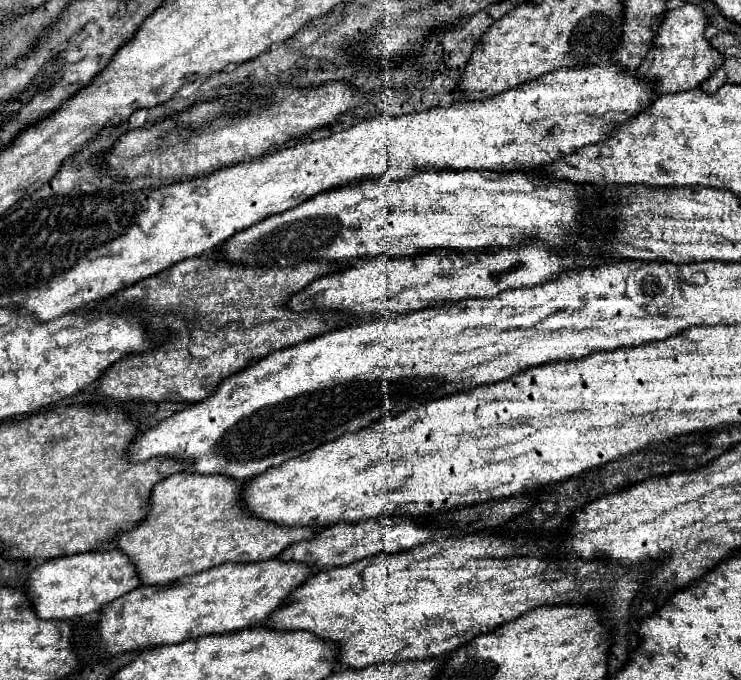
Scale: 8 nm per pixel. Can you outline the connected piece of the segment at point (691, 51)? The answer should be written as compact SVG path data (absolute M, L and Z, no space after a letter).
M686 3L678 9L672 9L664 15L664 23L658 29L658 37L648 51L646 59L638 67L638 73L642 77L656 79L656 91L660 93L676 93L676 91L688 91L698 87L702 81L706 81L722 63L720 51L710 45L710 41L704 37L704 31L708 27L710 19L704 13L700 5Z

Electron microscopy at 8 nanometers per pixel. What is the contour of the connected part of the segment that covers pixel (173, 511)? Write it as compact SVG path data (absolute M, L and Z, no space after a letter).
M174 473L152 487L144 519L134 523L128 531L114 535L108 543L118 547L132 561L142 585L168 585L180 577L228 561L266 561L290 543L316 535L318 527L290 529L244 515L238 507L240 489L240 481L222 475Z

